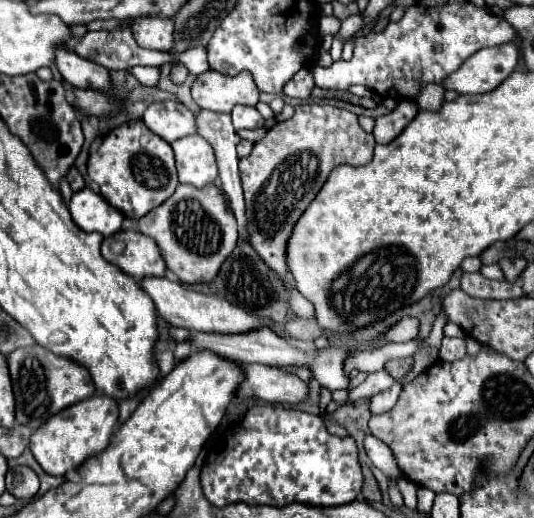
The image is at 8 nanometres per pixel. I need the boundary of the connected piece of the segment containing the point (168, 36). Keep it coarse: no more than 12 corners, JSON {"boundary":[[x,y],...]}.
{"boundary":[[140,18],[132,26],[140,48],[170,50],[174,20]]}

